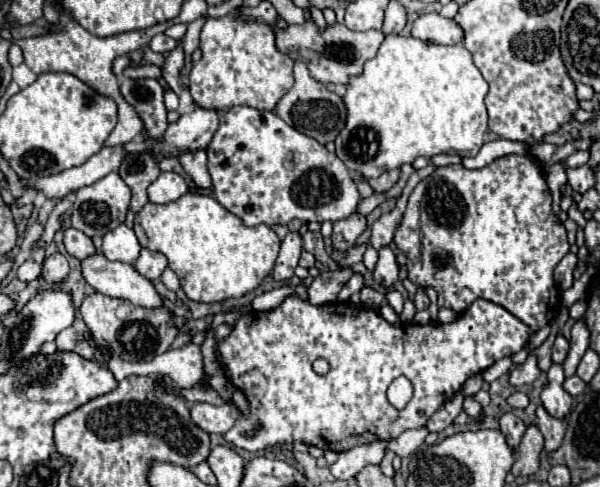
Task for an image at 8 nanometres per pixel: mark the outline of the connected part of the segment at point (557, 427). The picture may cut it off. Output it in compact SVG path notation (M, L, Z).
M540 406L536 410L536 426L540 428L540 432L544 434L544 450L546 452L554 452L562 438L564 438L564 432L566 432L566 420L560 420L560 418L554 418L550 414L546 414L544 406Z

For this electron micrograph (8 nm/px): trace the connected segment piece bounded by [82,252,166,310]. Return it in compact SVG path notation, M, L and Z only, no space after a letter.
M98 252L82 260L82 272L86 282L100 294L124 298L136 306L152 310L166 306L152 282L138 274L132 264L110 262L104 258L104 254Z

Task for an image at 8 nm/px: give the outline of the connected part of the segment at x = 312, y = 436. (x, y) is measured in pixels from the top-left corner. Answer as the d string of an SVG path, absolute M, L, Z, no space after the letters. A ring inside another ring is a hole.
M288 296L278 308L270 312L244 314L234 324L230 336L216 344L226 376L238 390L244 392L250 404L250 416L238 418L232 430L224 434L224 438L250 452L264 450L276 442L292 444L296 440L336 452L350 450L352 446L368 444L374 440L392 440L404 430L424 428L428 418L462 388L466 378L484 372L490 364L504 356L516 354L524 348L526 340L528 326L524 322L512 316L506 308L482 298L464 310L452 324L432 322L426 326L392 326L378 312L364 306L354 306L348 302L312 306L302 298ZM316 358L328 360L328 374L318 376L312 370L312 362ZM400 374L412 382L414 396L406 408L396 410L388 402L386 390Z

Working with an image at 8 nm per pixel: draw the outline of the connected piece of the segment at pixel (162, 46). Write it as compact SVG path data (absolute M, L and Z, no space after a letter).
M156 34L152 40L150 40L150 48L154 52L170 52L176 48L176 40L168 38L166 34Z

